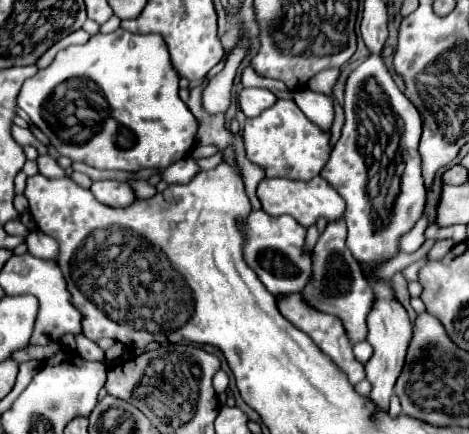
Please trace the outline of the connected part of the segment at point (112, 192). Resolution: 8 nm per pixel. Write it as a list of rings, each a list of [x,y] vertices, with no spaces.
[[[94,181],[90,191],[100,203],[110,207],[126,207],[136,199],[132,189],[122,181]]]

